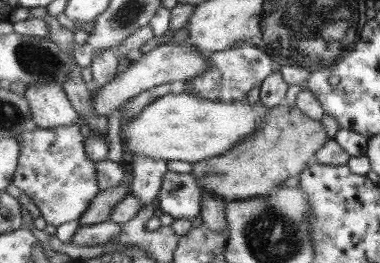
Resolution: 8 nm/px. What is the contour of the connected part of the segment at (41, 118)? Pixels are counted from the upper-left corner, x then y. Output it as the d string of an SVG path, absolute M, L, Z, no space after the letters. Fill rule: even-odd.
M57 81L31 83L25 96L30 102L34 122L41 128L64 127L82 120L64 87Z

